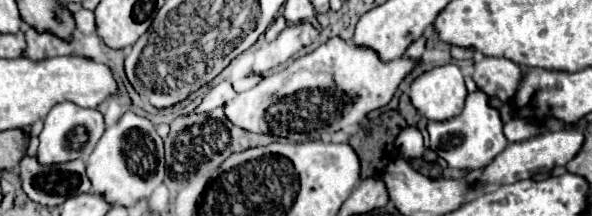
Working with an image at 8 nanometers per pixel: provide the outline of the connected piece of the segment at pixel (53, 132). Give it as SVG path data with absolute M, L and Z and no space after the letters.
M72 101L58 103L44 119L44 129L40 133L38 161L44 165L52 165L72 159L88 159L102 133L104 133L104 115L98 109L82 109Z

